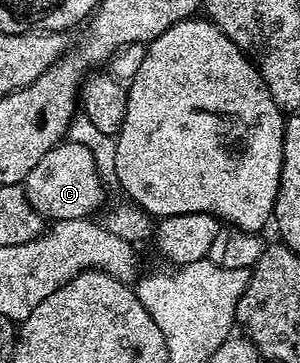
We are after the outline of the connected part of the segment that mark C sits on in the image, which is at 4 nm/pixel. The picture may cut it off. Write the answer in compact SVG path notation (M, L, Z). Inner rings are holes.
M61 142L34 165L22 186L30 205L48 221L86 219L104 203L104 183L90 149L77 143Z

